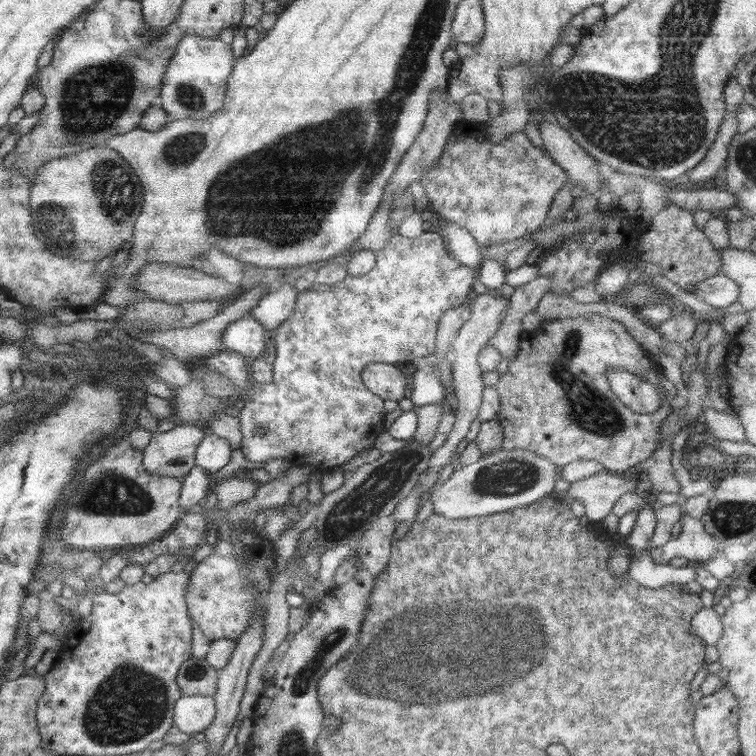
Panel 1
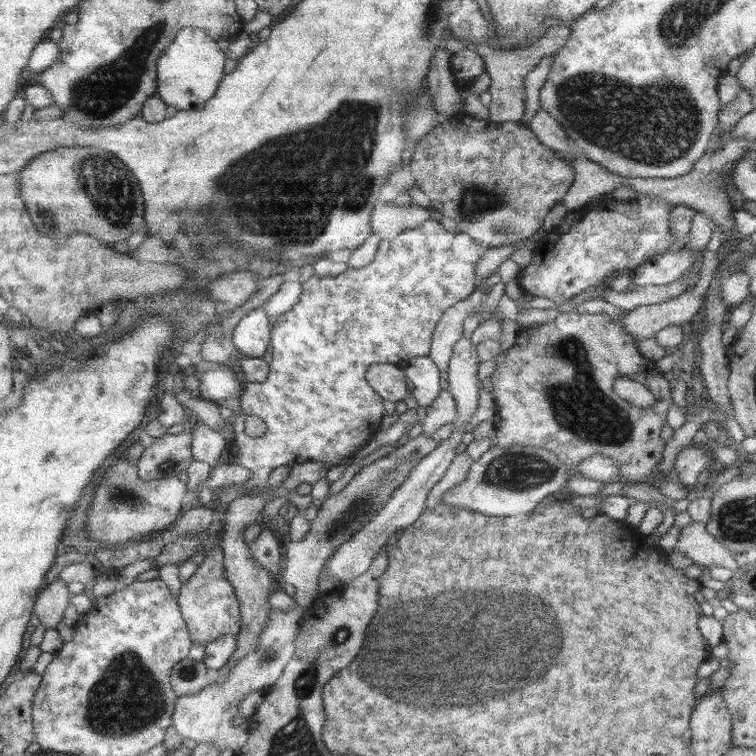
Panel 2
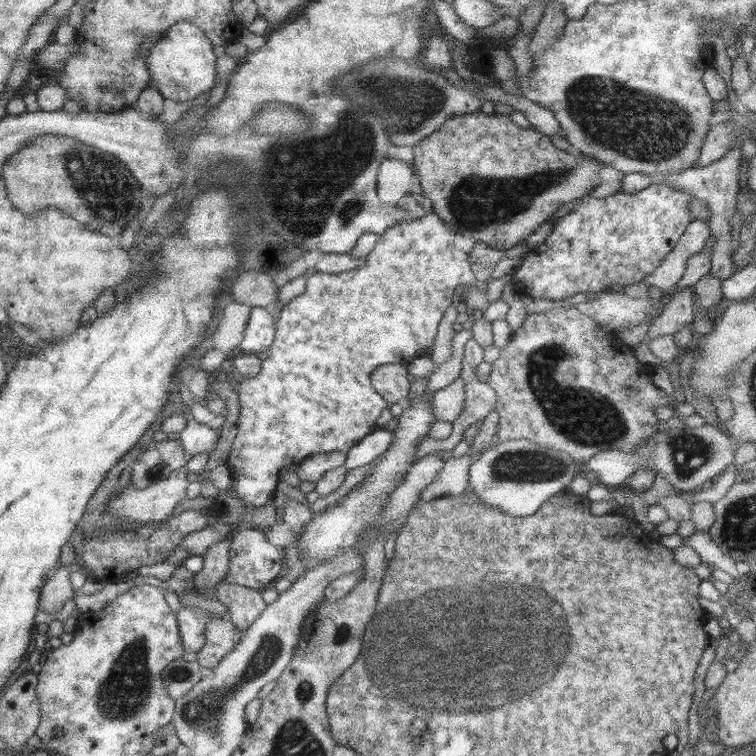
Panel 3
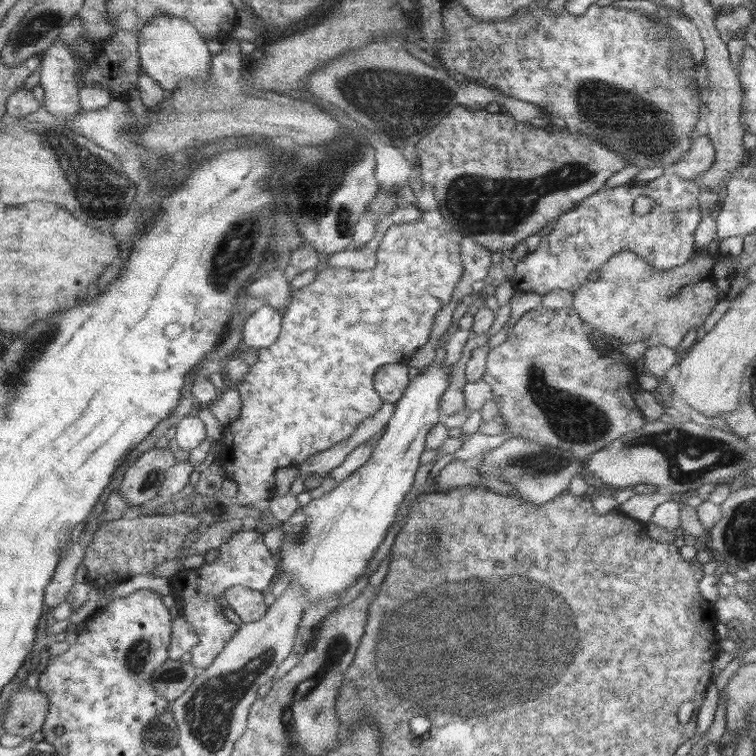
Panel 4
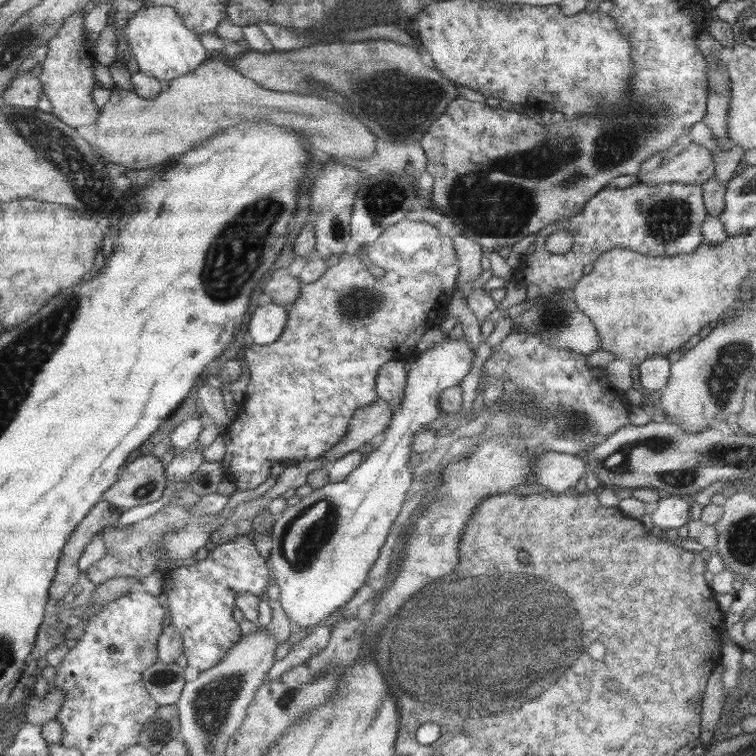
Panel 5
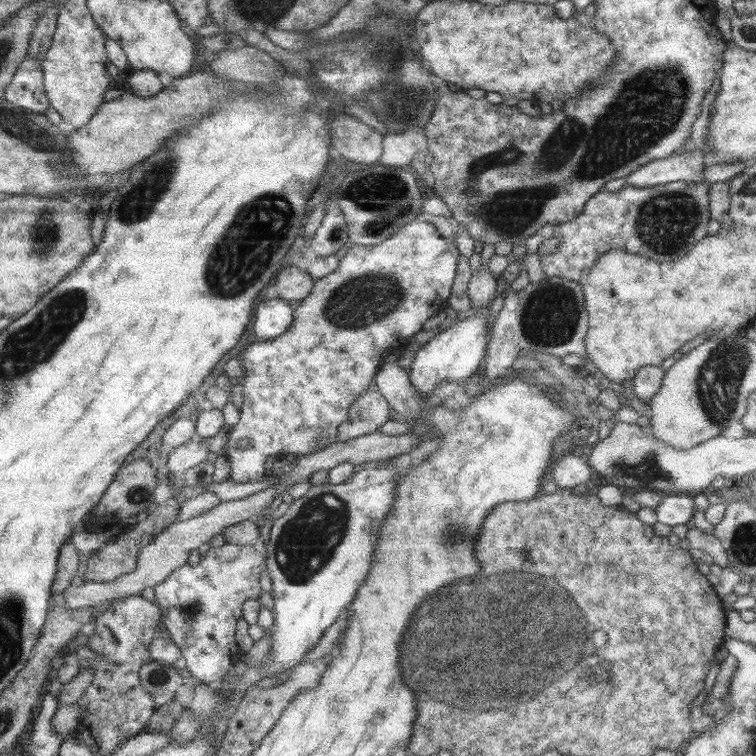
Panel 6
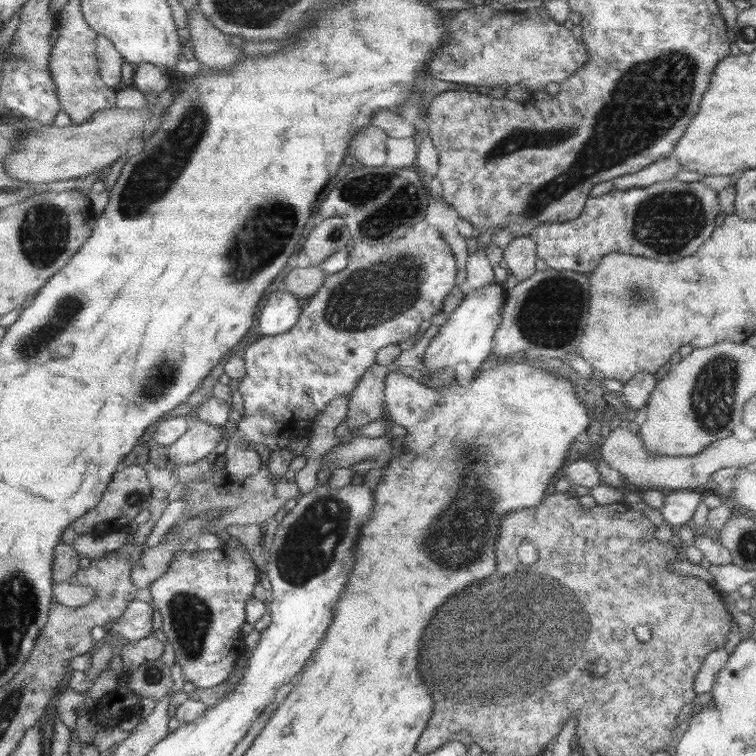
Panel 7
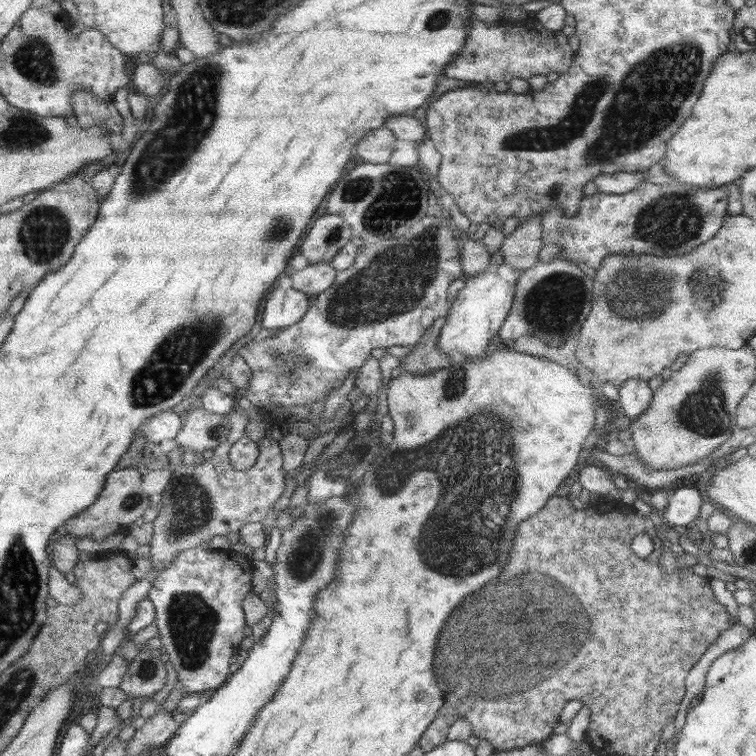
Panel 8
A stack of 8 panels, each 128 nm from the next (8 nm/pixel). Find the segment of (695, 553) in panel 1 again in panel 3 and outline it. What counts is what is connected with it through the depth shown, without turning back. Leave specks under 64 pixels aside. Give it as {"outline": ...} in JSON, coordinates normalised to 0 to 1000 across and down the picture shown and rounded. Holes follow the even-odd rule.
{"outline":[[[921,702],[915,709],[903,712],[903,726],[913,726],[921,730],[929,743],[934,747],[939,747],[942,751],[950,751],[963,757],[963,761],[968,761],[971,767],[981,772],[987,767],[987,762],[979,761],[979,757],[971,749],[971,739],[966,735],[960,735],[942,714],[935,704]]]}

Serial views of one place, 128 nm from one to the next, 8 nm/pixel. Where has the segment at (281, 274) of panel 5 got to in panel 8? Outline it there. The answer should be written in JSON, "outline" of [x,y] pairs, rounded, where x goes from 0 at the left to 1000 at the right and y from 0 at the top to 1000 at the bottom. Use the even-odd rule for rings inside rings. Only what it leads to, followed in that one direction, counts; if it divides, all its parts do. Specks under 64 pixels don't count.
{"outline":[[[437,348],[409,349],[402,356],[389,358],[384,364],[386,381],[415,393],[429,386],[440,374],[446,360],[447,357]]]}

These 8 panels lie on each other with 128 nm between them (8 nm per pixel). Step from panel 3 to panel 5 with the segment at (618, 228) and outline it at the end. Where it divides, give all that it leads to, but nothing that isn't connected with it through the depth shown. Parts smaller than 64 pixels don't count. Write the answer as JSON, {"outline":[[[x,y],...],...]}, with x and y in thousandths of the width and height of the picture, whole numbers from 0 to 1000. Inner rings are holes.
{"outline":[[[843,241],[824,250],[806,245],[792,251],[753,292],[746,288],[712,307],[705,320],[706,336],[692,339],[689,349],[679,356],[677,370],[696,380],[710,376],[721,382],[759,381],[798,333],[817,325],[864,340],[913,336],[931,319],[927,296],[935,286],[930,249],[923,243],[880,241],[862,246]],[[741,304],[753,304],[758,312],[757,328],[749,336],[730,336],[722,331],[721,320],[724,312]]]}

